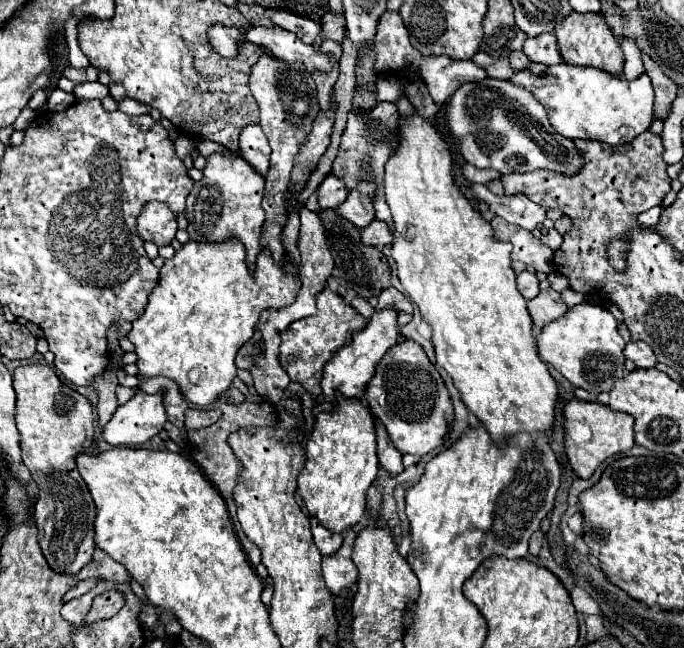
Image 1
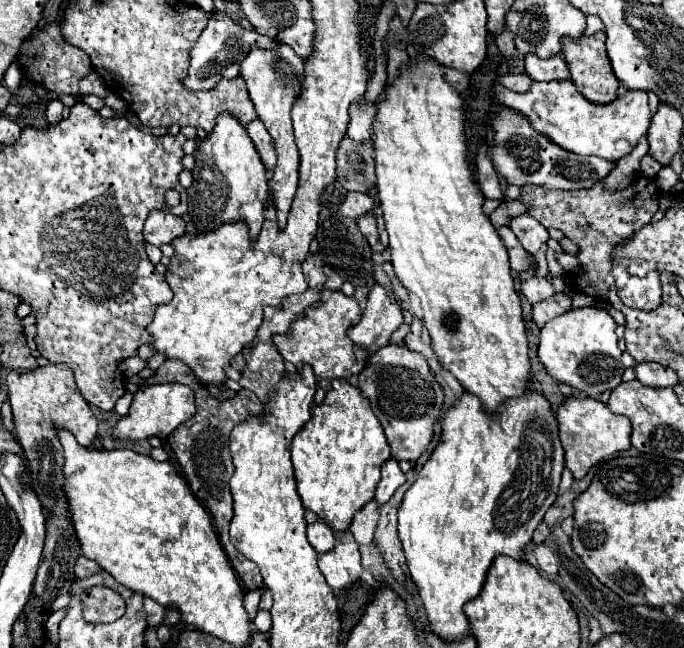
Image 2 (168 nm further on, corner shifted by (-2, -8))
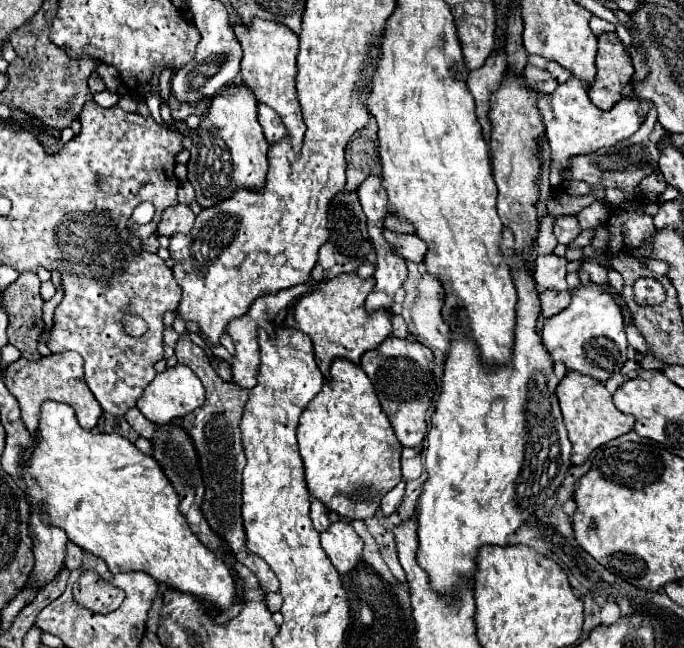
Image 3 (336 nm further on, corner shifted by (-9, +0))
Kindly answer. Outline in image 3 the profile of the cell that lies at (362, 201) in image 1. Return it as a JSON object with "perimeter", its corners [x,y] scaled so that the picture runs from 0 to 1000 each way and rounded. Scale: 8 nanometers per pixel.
{"perimeter":[[[561,355],[561,367],[579,386],[579,392],[585,392],[591,401],[599,401],[608,407],[617,404],[623,380],[611,367],[605,367],[605,361],[579,361],[579,358]]]}

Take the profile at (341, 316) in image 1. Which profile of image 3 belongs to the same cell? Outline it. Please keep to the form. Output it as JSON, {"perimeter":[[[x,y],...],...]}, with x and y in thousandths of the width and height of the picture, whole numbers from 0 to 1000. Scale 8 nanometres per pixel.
{"perimeter":[[[497,423],[485,432],[471,432],[462,451],[447,454],[433,466],[427,485],[430,506],[456,522],[462,559],[474,583],[482,583],[482,562],[491,552],[506,552],[518,562],[526,562],[532,543],[547,540],[561,528],[564,519],[570,519],[573,503],[567,481],[556,478],[556,485],[535,485],[532,478],[532,463],[544,451],[544,444],[544,429],[526,432],[520,423]]]}

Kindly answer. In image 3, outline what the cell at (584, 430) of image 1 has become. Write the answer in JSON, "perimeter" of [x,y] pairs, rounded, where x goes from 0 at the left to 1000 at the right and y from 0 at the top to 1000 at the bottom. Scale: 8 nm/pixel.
{"perimeter":[[[830,574],[825,586],[816,593],[816,617],[825,642],[825,654],[830,664],[830,676],[836,682],[836,716],[848,719],[857,713],[857,707],[877,691],[880,685],[921,667],[927,660],[927,642],[924,639],[909,639],[898,620],[895,608],[883,599],[883,593],[871,590],[865,580],[851,580]]]}

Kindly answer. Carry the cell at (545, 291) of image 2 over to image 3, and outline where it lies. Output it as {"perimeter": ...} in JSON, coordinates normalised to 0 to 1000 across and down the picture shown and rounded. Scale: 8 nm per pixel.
{"perimeter":[[[801,392],[801,395],[787,395],[784,398],[784,417],[781,417],[781,432],[789,448],[830,448],[827,441],[827,398]]]}

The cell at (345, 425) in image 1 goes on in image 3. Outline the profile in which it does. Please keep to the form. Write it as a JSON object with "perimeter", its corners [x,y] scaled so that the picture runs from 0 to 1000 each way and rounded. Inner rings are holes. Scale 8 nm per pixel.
{"perimeter":[[[494,552],[485,559],[485,586],[471,596],[462,614],[442,636],[434,659],[434,682],[444,710],[447,747],[456,769],[500,799],[538,799],[553,787],[553,765],[573,756],[588,738],[588,688],[558,636],[541,583],[526,565]],[[529,759],[529,762],[526,762]],[[532,759],[541,759],[532,765]]]}

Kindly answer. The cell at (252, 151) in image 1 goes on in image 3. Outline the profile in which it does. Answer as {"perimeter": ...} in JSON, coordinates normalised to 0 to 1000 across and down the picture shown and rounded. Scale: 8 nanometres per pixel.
{"perimeter":[[[377,160],[377,188],[380,188],[380,194],[386,198],[386,210],[389,210],[389,216],[392,216],[395,222],[409,219],[409,216],[415,213],[418,198],[415,198],[415,191],[409,188],[406,176],[401,176],[401,170],[398,170],[395,164]]]}

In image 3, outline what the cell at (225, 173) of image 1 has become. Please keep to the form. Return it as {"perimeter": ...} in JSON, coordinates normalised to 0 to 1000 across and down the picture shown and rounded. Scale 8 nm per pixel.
{"perimeter":[[[336,133],[310,151],[307,173],[292,194],[278,207],[284,225],[275,247],[275,278],[284,287],[287,312],[295,321],[310,321],[333,309],[345,293],[383,293],[392,262],[392,219],[377,191],[377,157],[363,133]]]}

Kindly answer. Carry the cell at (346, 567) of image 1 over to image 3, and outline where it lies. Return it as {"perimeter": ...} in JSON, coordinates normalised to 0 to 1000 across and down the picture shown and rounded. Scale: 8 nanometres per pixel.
{"perimeter":[[[494,802],[482,809],[482,815],[468,824],[468,836],[471,836],[474,852],[480,855],[480,861],[485,864],[488,877],[497,886],[512,883],[529,861],[532,836],[520,824],[512,806]]]}

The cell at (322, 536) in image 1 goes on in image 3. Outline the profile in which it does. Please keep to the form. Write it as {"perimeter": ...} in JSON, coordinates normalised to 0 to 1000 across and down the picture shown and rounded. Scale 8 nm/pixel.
{"perimeter":[[[456,772],[456,784],[453,784],[453,799],[459,806],[459,815],[465,821],[477,821],[480,812],[482,812],[482,802],[480,802],[480,784],[465,775],[465,772]]]}

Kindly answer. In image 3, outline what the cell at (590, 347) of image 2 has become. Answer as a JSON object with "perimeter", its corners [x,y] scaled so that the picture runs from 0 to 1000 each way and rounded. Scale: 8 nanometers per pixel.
{"perimeter":[[[871,438],[848,441],[836,454],[833,472],[795,497],[792,525],[813,559],[822,559],[830,571],[860,577],[877,590],[886,590],[906,574],[915,559],[918,528],[912,515],[909,481],[898,460]]]}

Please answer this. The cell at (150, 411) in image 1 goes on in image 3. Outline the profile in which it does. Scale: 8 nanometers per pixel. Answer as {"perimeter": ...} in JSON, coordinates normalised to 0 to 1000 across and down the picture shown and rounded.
{"perimeter":[[[257,562],[254,568],[246,568],[234,577],[228,577],[228,583],[216,593],[216,599],[211,599],[211,608],[202,620],[205,636],[222,648],[222,651],[249,651],[254,645],[266,645],[278,636],[284,636],[287,630],[292,630],[298,623],[301,611],[298,611],[298,596],[292,590],[292,583],[272,565]]]}

